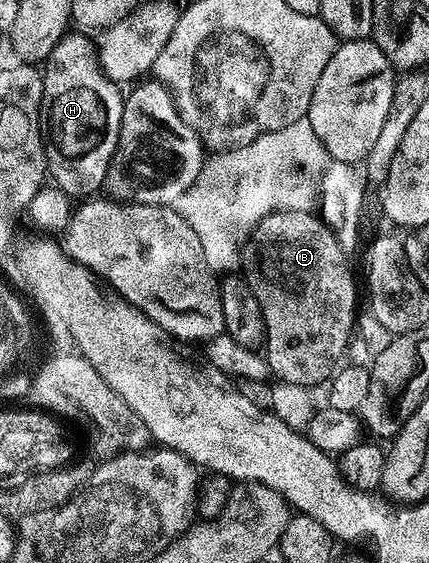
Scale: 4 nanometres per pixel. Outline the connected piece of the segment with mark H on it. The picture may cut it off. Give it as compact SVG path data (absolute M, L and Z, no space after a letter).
M80 31L69 32L58 42L48 60L42 65L44 86L40 100L40 135L44 138L47 176L51 184L73 199L88 199L103 190L104 180L118 143L125 99L121 86L104 74L97 46L93 38L91 41L88 37L91 36Z

